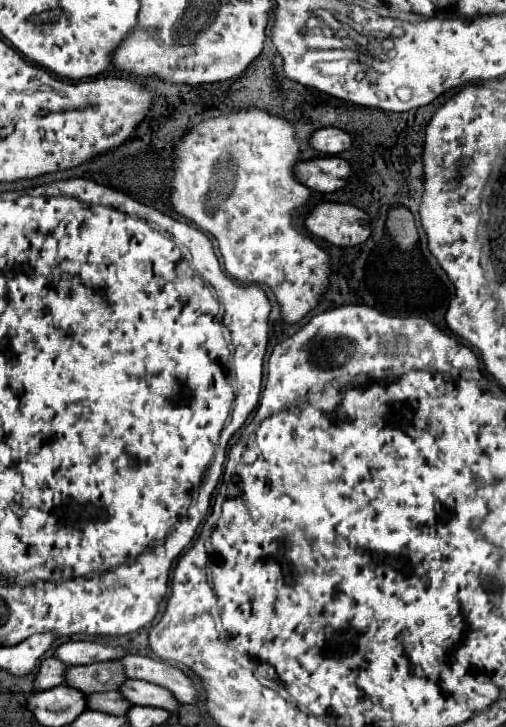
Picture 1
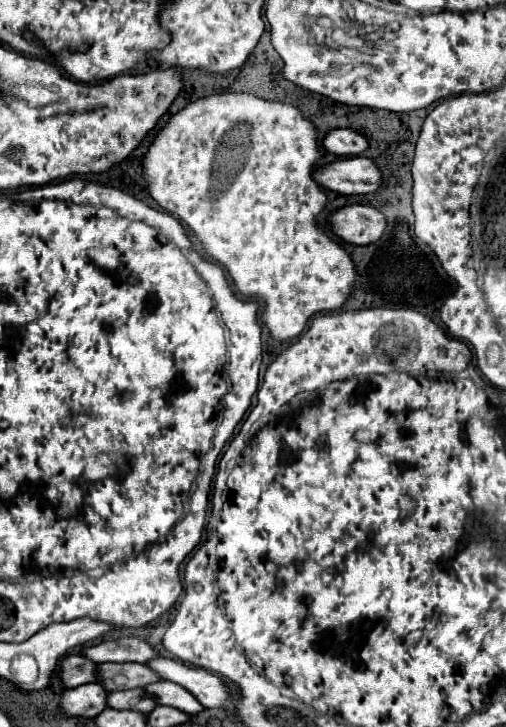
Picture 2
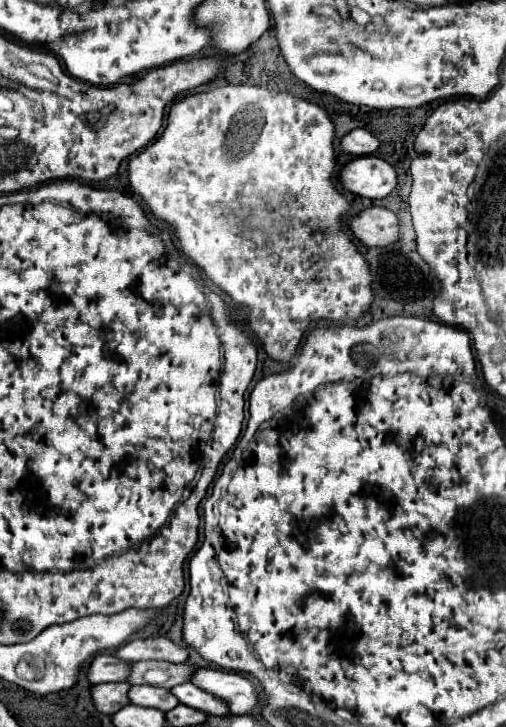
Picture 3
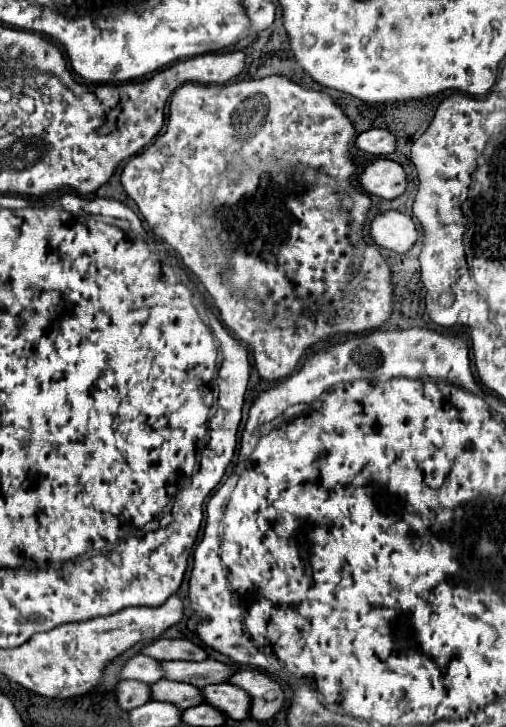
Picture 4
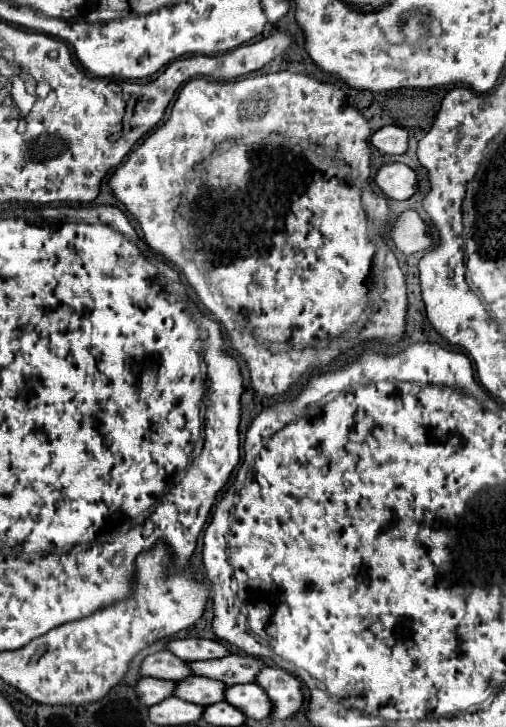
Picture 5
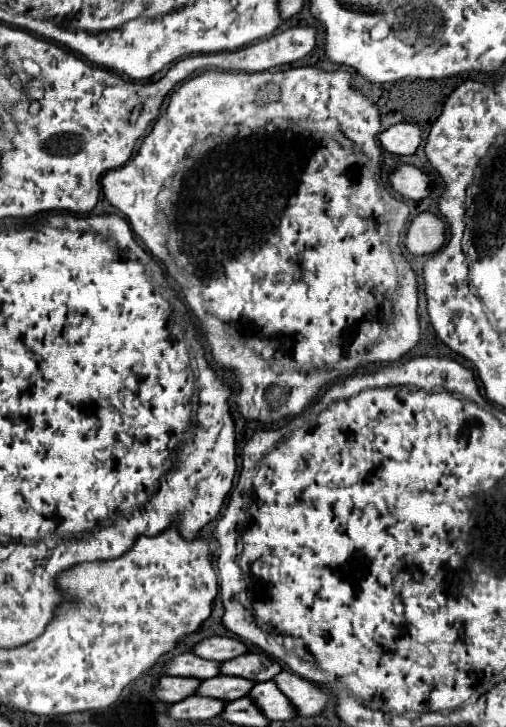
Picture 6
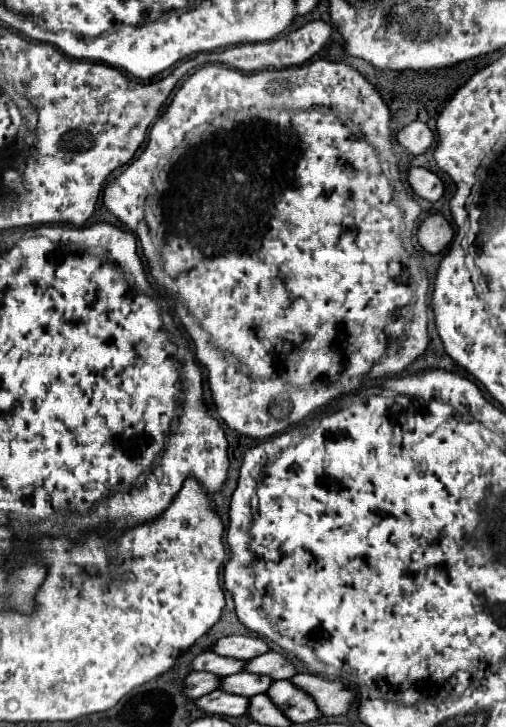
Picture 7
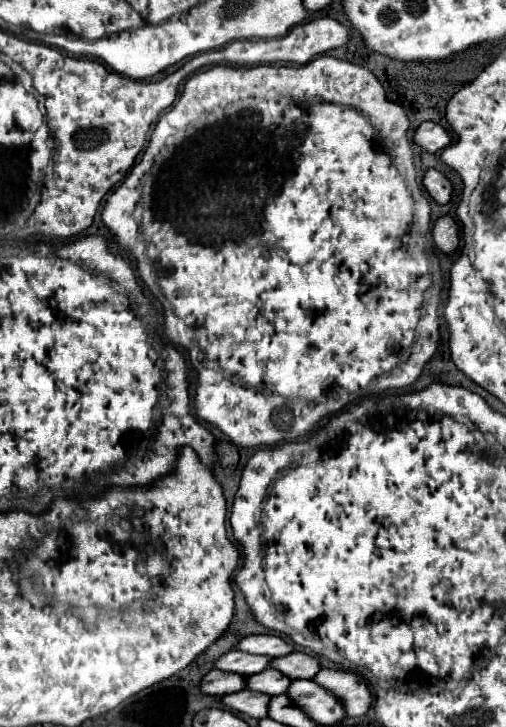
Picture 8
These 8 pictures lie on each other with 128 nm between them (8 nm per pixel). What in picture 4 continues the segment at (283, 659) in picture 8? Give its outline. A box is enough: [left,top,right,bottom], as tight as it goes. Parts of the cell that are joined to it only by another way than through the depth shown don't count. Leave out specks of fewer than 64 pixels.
[160,658,234,686]

